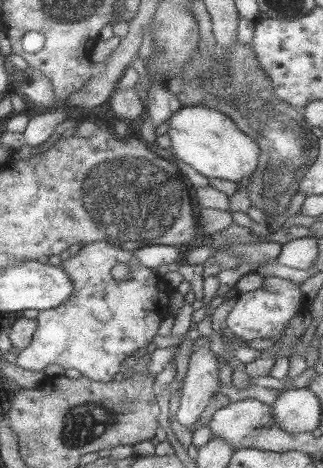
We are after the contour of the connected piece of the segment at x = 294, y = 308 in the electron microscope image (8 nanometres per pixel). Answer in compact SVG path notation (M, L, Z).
M276 276L265 278L265 284L265 288L238 295L238 302L228 316L230 330L245 341L259 338L271 338L276 342L282 340L292 318L301 314L305 308L300 284Z

